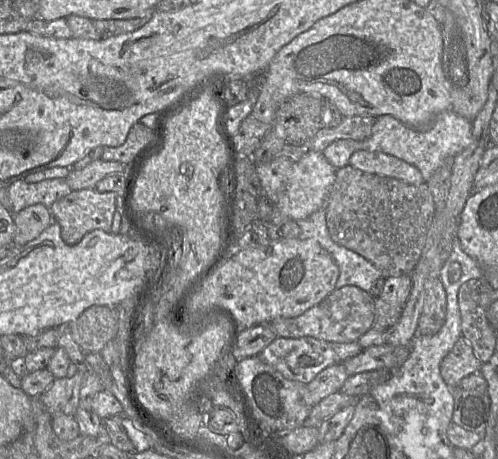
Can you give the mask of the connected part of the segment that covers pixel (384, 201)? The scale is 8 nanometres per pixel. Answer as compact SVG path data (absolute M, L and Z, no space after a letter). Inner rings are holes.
M349 164L336 170L326 205L326 224L331 239L371 262L384 278L412 273L434 216L434 200L426 182L415 186L366 173Z

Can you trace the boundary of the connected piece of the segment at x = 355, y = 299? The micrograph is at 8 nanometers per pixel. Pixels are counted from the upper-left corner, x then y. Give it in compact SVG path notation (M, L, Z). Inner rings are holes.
M352 285L336 288L320 303L304 313L290 318L277 318L269 323L277 337L314 337L327 342L357 341L372 326L375 319L375 298Z

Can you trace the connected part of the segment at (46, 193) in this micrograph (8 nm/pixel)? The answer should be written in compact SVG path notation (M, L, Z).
M52 178L36 183L18 180L7 188L12 204L12 213L16 214L22 209L43 204L50 208L52 204L72 192L65 179Z

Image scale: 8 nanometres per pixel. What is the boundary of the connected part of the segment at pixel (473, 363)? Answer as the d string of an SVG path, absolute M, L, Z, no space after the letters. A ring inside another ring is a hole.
M461 336L440 364L441 377L450 388L461 388L461 380L480 372L482 362L478 359L471 344Z

